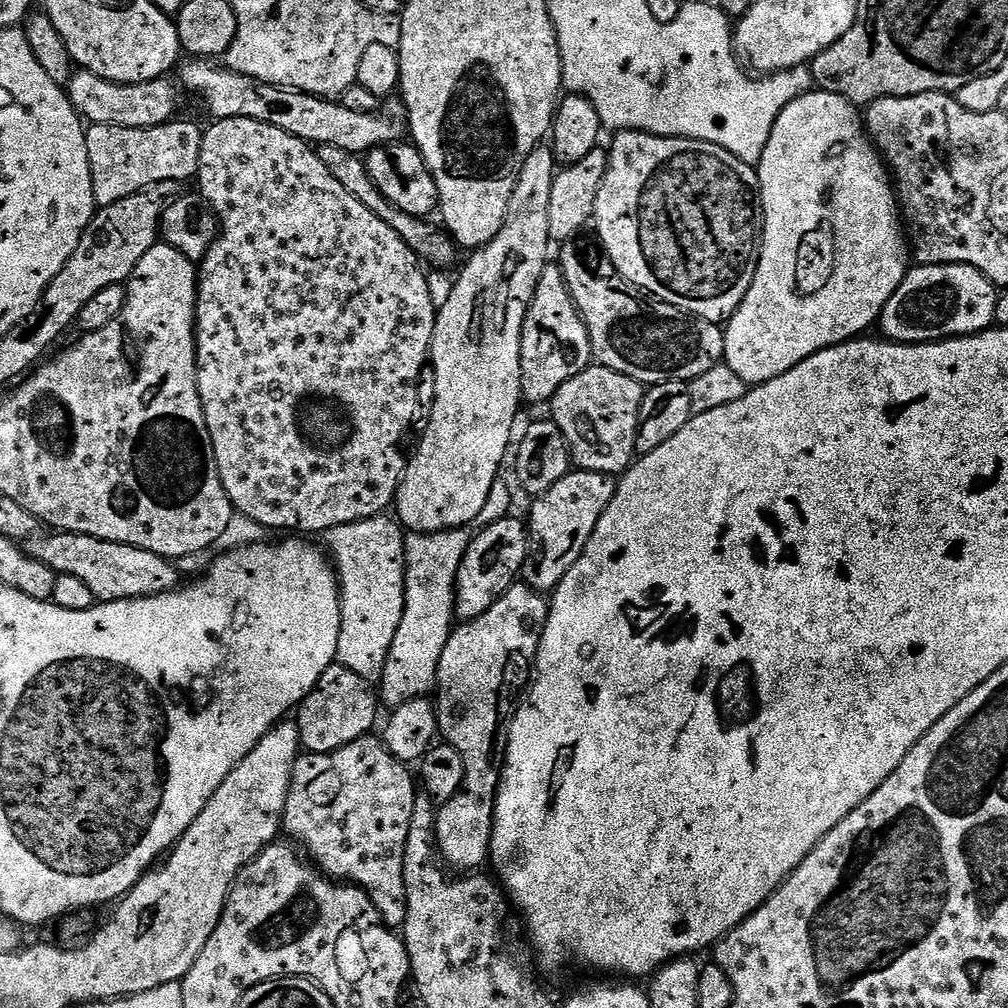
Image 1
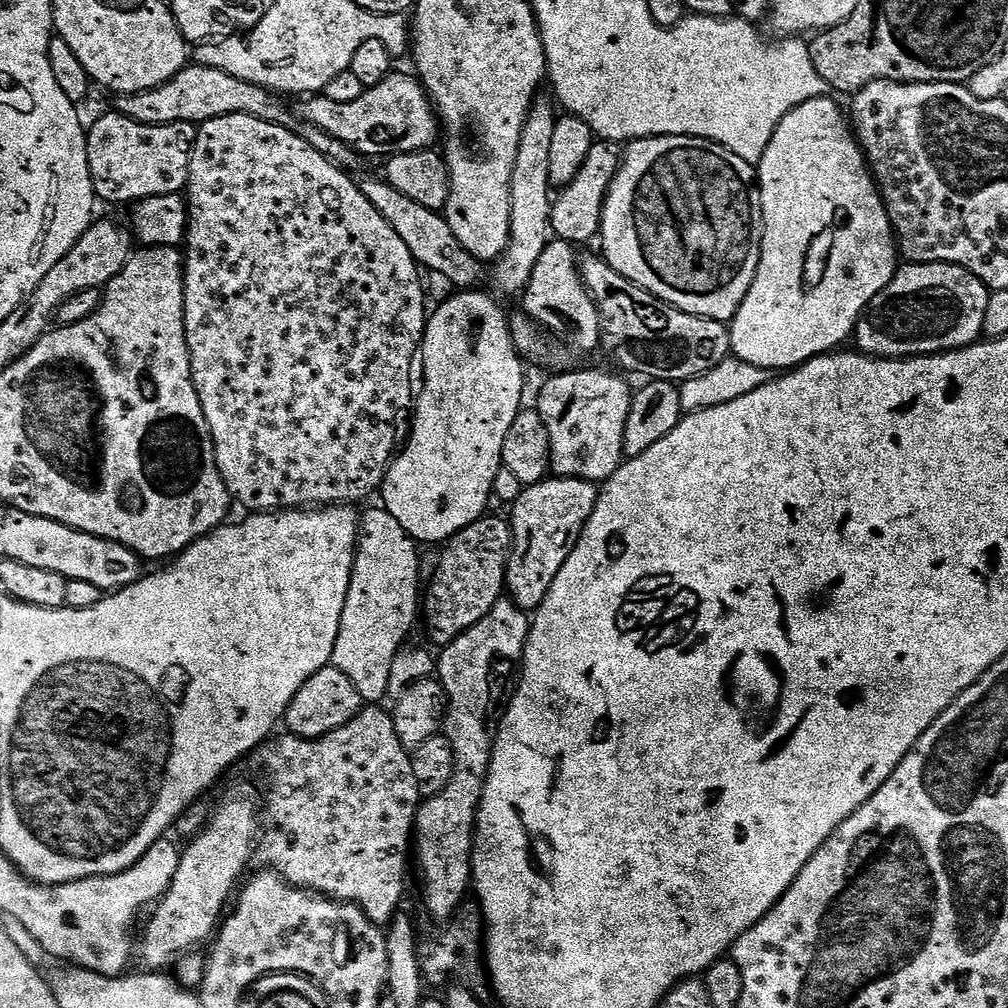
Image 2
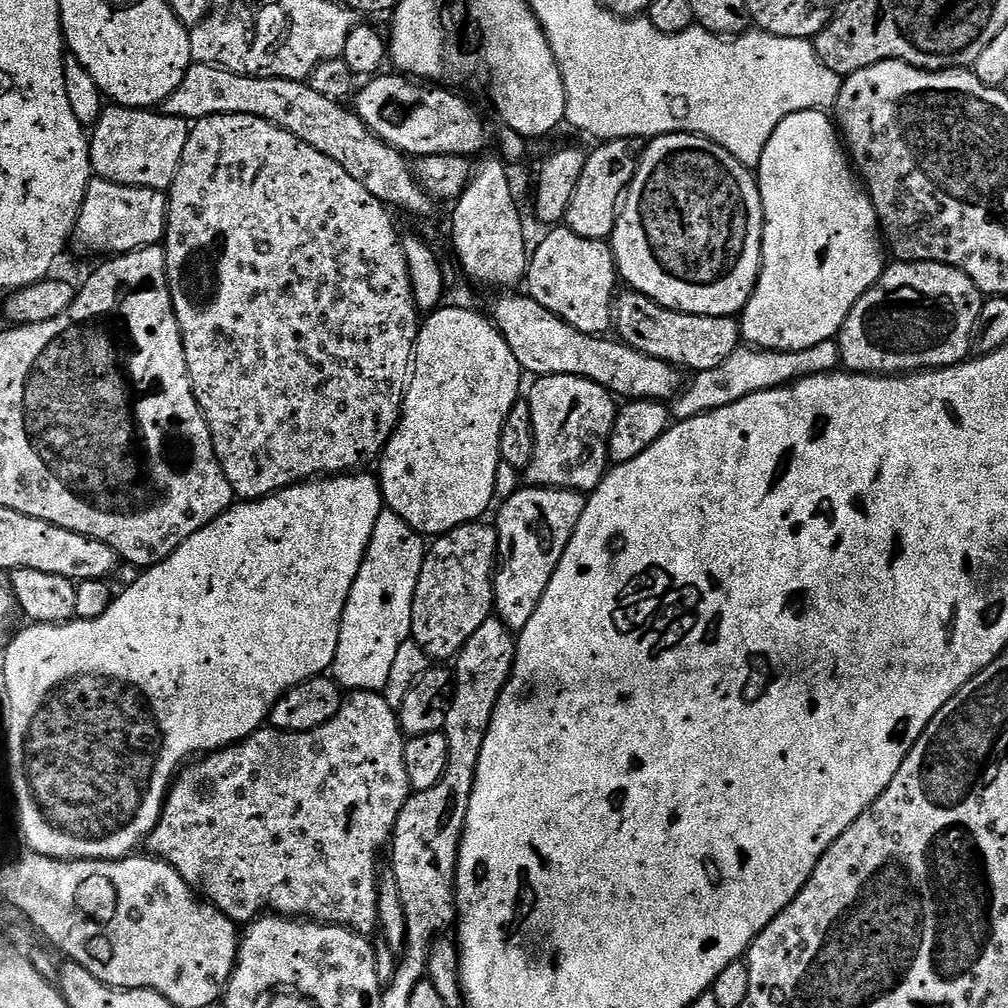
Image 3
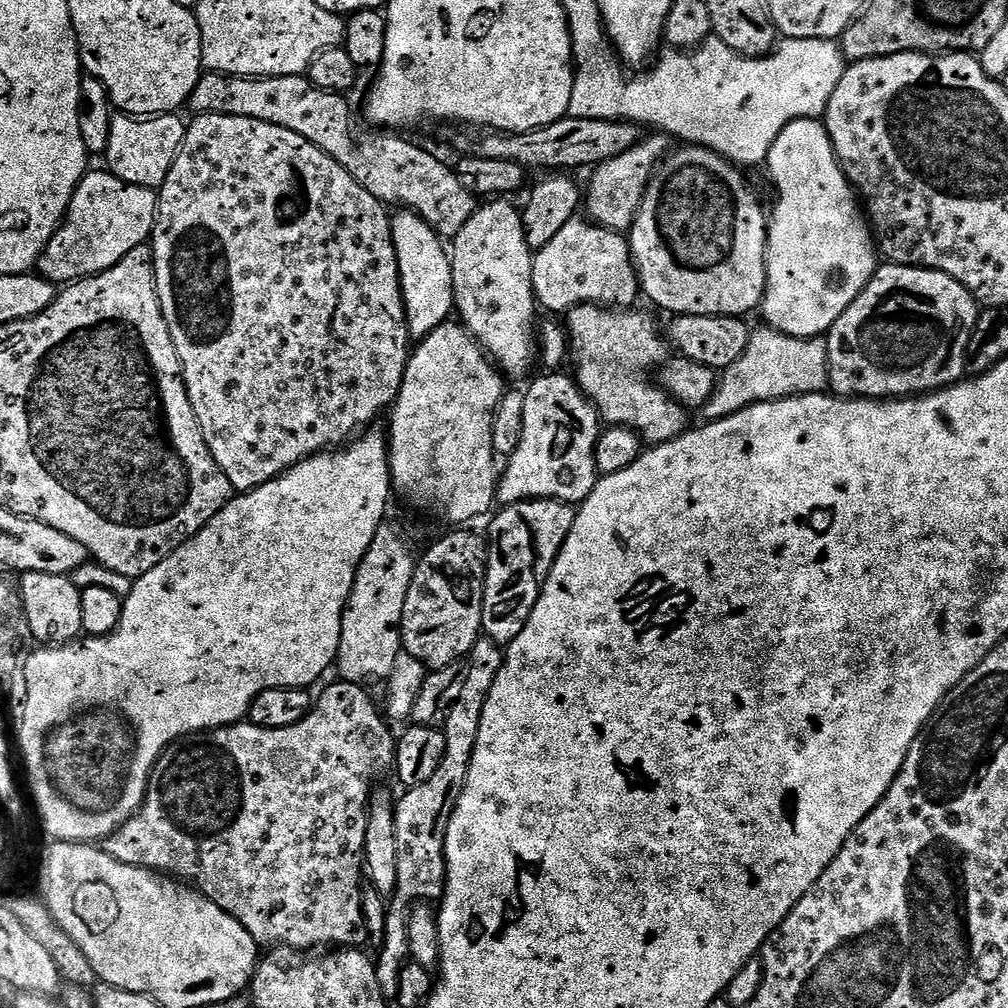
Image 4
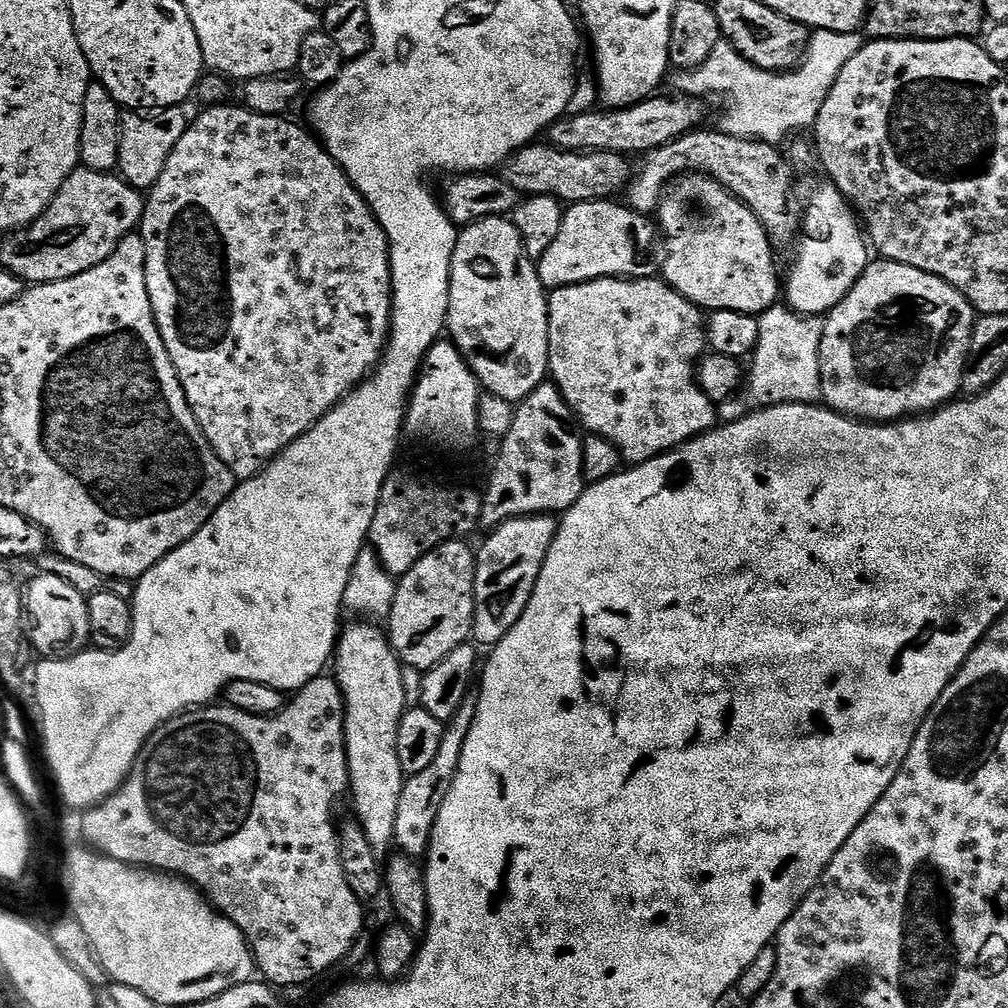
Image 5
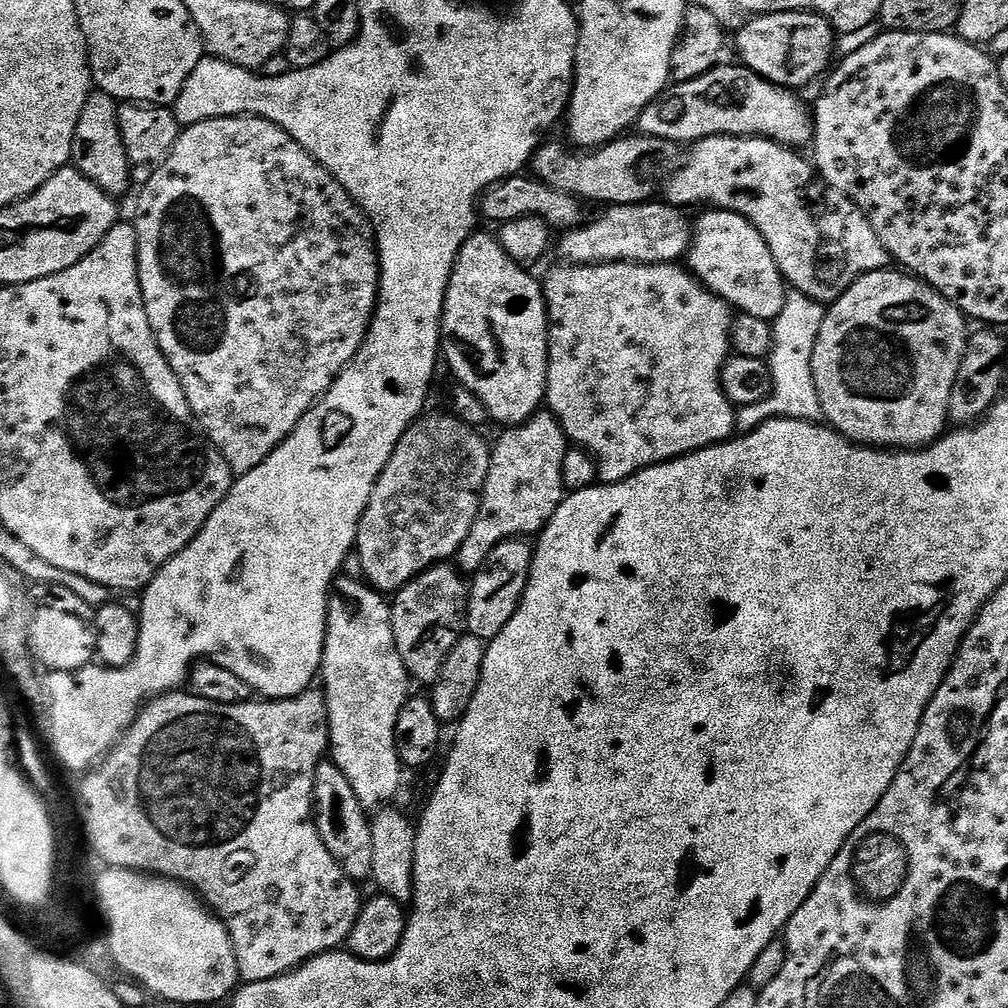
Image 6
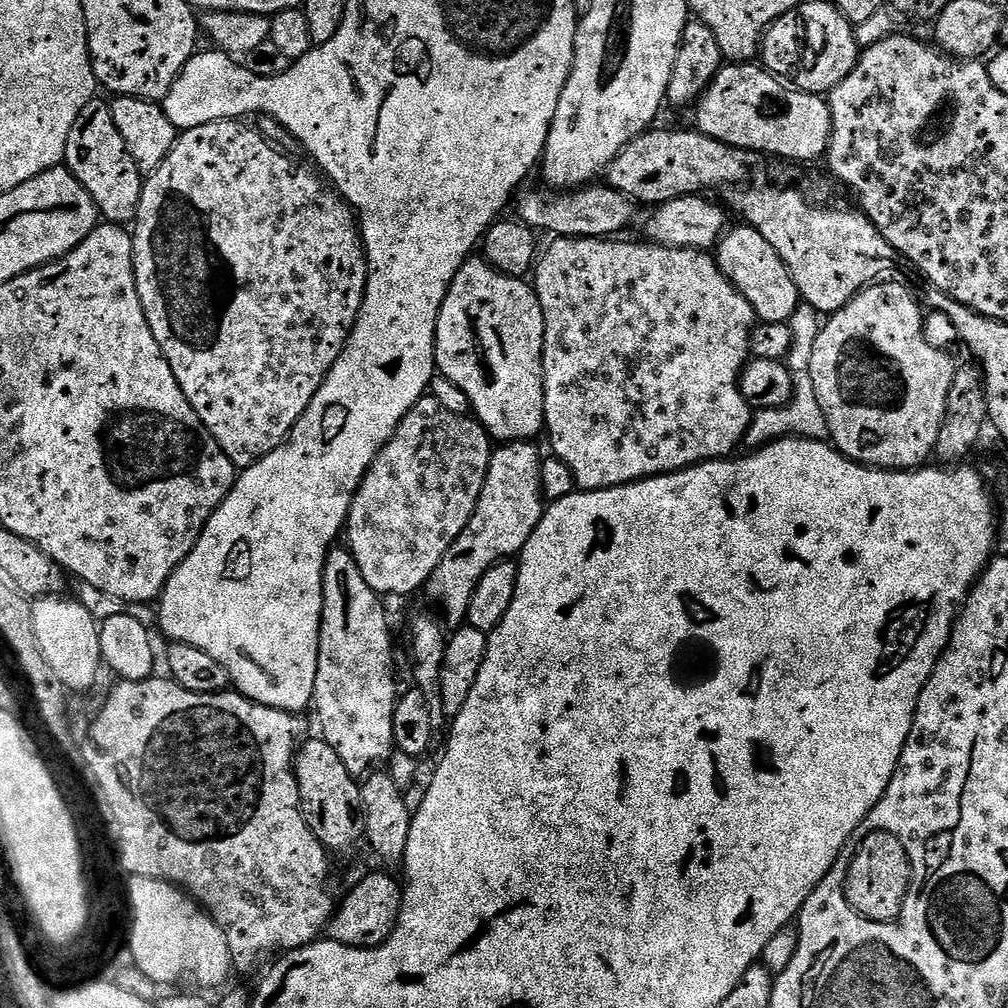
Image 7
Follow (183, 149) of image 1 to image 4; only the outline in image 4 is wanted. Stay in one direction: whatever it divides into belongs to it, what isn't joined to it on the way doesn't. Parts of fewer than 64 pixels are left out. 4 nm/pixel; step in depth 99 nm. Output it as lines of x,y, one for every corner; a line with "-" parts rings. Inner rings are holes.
127,114
113,115
110,122
110,142
108,149
102,153
103,159
108,159
107,171
122,178
122,182
158,190
166,182
166,174
170,174
170,166
174,166
174,158
184,141
186,131
185,121
179,120
179,115
165,114
162,116
129,116

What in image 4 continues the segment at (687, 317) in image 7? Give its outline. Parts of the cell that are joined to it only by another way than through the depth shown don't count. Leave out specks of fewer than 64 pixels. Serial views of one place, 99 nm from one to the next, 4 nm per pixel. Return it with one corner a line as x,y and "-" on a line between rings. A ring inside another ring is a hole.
579,304
571,309
566,316
570,360
576,363
576,383
596,407
601,421
608,426
631,428
640,433
645,445
655,446
689,431
690,412
655,379
648,380
648,372
655,373
668,359
670,348
665,337
660,337
655,318
648,312
634,311
599,304

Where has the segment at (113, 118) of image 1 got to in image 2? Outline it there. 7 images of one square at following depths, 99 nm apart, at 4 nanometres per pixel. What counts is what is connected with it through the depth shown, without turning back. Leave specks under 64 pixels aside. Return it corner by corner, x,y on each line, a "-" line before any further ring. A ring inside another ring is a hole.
195,62
189,63
177,76
170,78
162,86
154,86
145,92
135,92
129,96
120,96
115,111
134,122
150,126
167,124
205,124
210,118
222,118
226,114
250,114
262,118
271,124
280,124
283,128
292,128
292,116
279,95
267,88
242,82
222,70
207,68

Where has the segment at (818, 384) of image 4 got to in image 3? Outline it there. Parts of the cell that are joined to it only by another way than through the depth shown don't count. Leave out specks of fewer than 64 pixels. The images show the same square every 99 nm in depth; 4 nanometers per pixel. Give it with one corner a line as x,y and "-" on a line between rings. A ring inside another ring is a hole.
835,339
818,342
806,350
793,352
767,352
765,348
741,346
736,349
722,366
714,366
709,372
697,372
687,381
686,387
670,404
673,421
689,420
695,416
705,416
707,412
730,406
755,392
765,392
771,388
783,388
794,380
805,380
807,376
822,376
837,371
841,367
840,345

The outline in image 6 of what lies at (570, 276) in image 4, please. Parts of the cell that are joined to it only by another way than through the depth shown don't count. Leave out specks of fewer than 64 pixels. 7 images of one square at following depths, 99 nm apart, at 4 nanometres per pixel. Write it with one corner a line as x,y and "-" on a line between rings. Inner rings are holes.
656,203
608,206
597,220
589,219
578,228
567,229
560,240
563,259
570,264
616,264
620,260
627,264
674,264
687,257
693,225
676,205

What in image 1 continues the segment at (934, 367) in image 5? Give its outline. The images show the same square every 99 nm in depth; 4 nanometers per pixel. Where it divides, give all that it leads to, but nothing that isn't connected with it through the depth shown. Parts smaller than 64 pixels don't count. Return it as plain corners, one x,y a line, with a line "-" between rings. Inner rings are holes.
922,264
909,267
902,286
894,290
878,321
883,339
896,344
931,344
953,336
987,332
996,318
997,285
974,266
965,264

